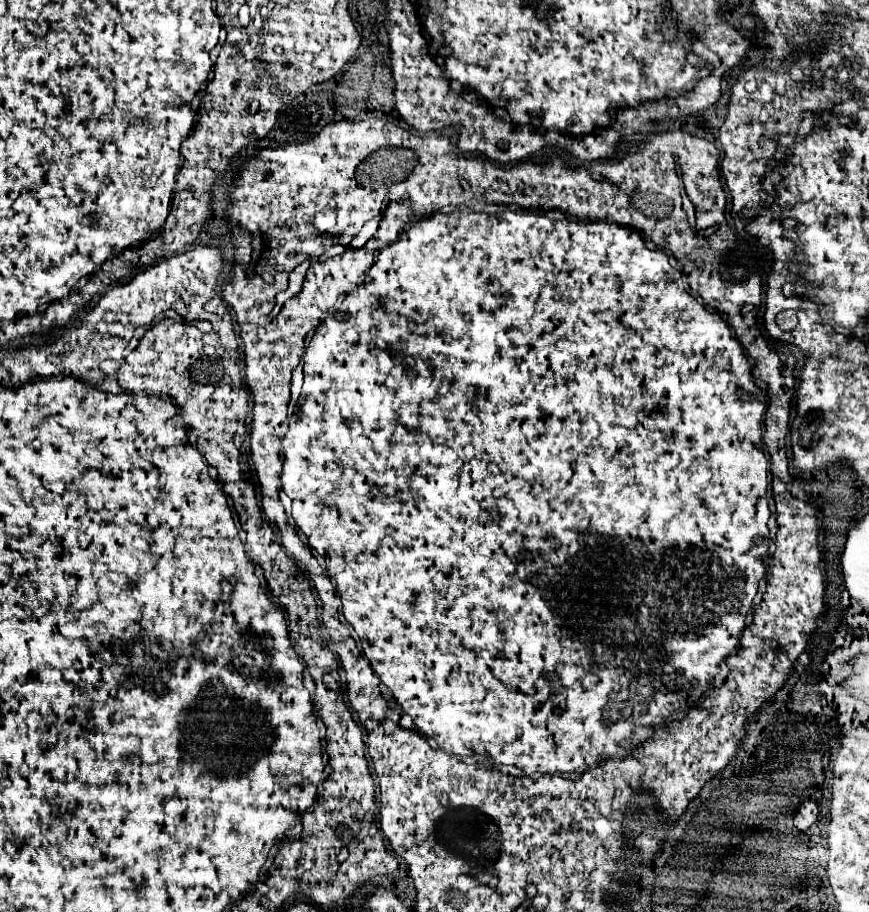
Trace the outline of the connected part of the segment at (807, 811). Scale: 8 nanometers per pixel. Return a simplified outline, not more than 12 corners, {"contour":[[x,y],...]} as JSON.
{"contour":[[805,801],[795,813],[793,823],[805,831],[817,821],[817,805]]}

